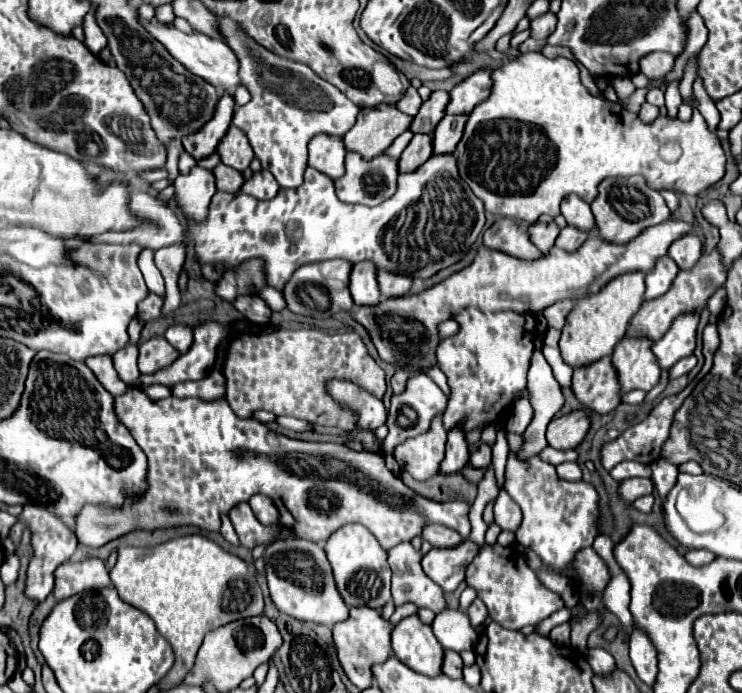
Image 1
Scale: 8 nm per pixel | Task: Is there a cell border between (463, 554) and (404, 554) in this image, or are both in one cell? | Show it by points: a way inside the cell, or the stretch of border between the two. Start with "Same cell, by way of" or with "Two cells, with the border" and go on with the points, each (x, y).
Two cells, with the border (423, 554), (421, 565), (426, 576), (438, 584), (447, 595)

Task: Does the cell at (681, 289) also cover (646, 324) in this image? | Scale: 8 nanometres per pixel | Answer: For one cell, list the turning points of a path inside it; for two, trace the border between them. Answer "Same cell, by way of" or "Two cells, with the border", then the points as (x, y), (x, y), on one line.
Same cell, by way of (646, 323)

